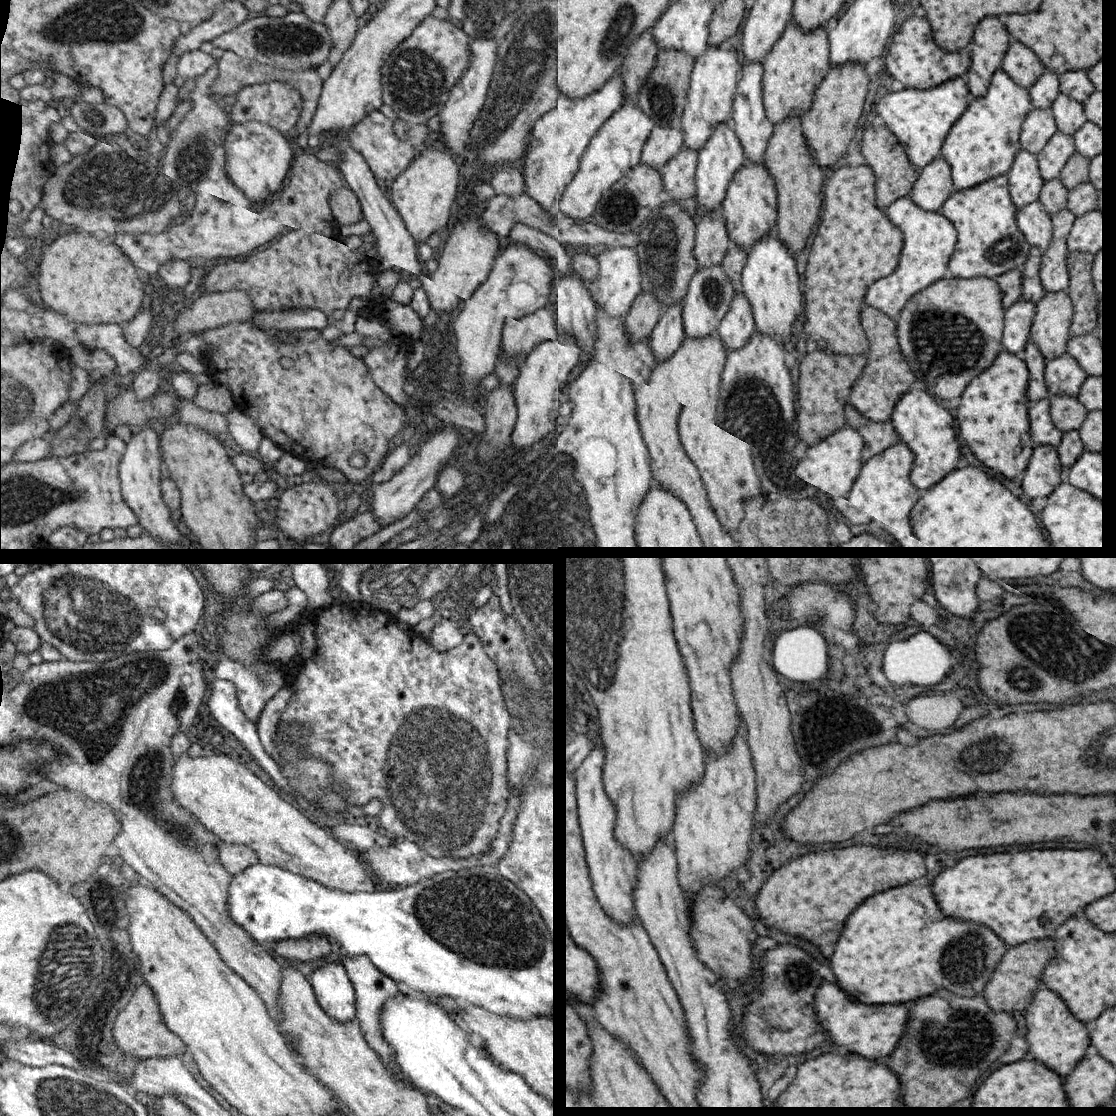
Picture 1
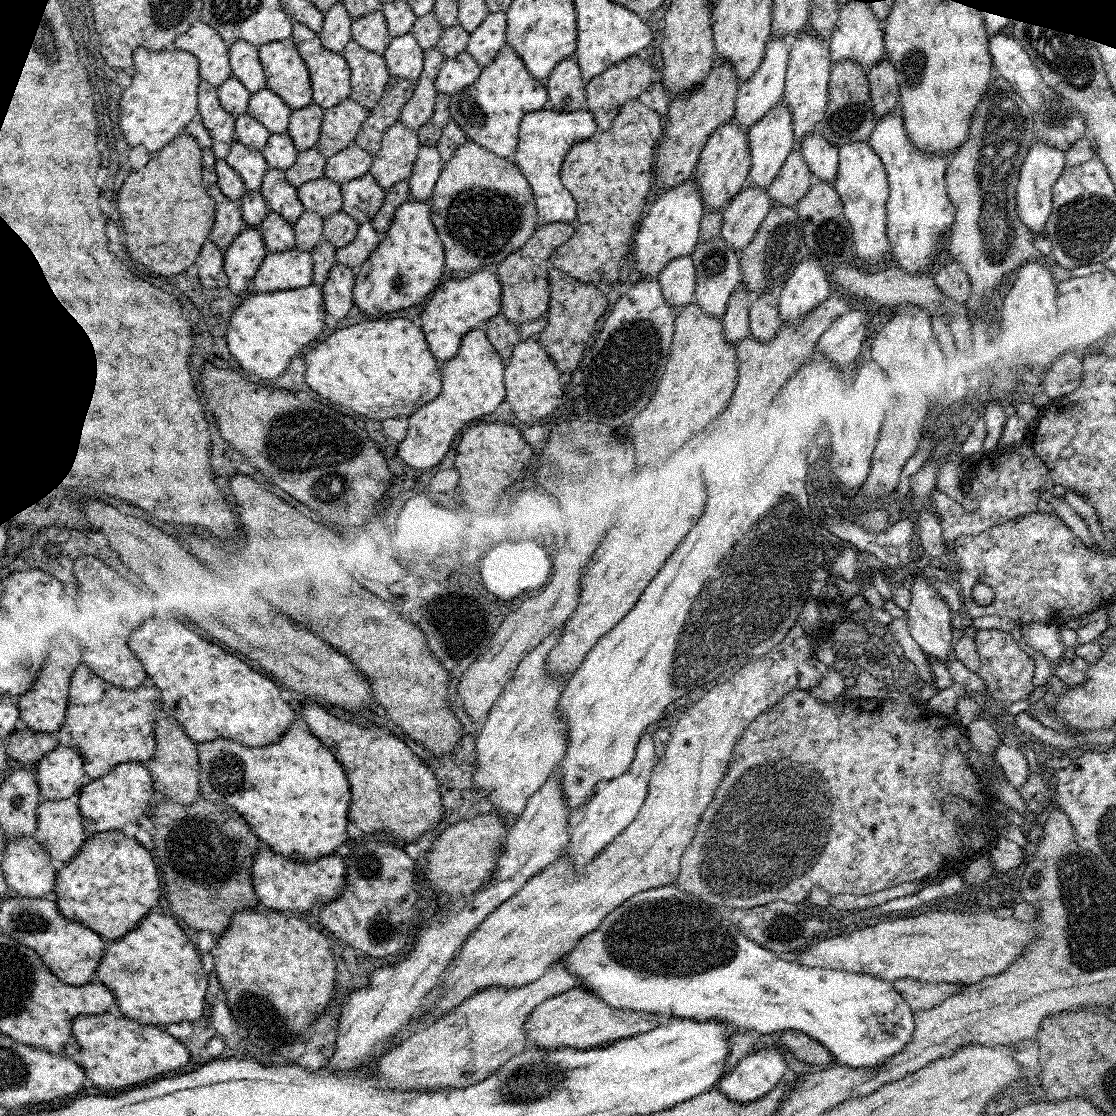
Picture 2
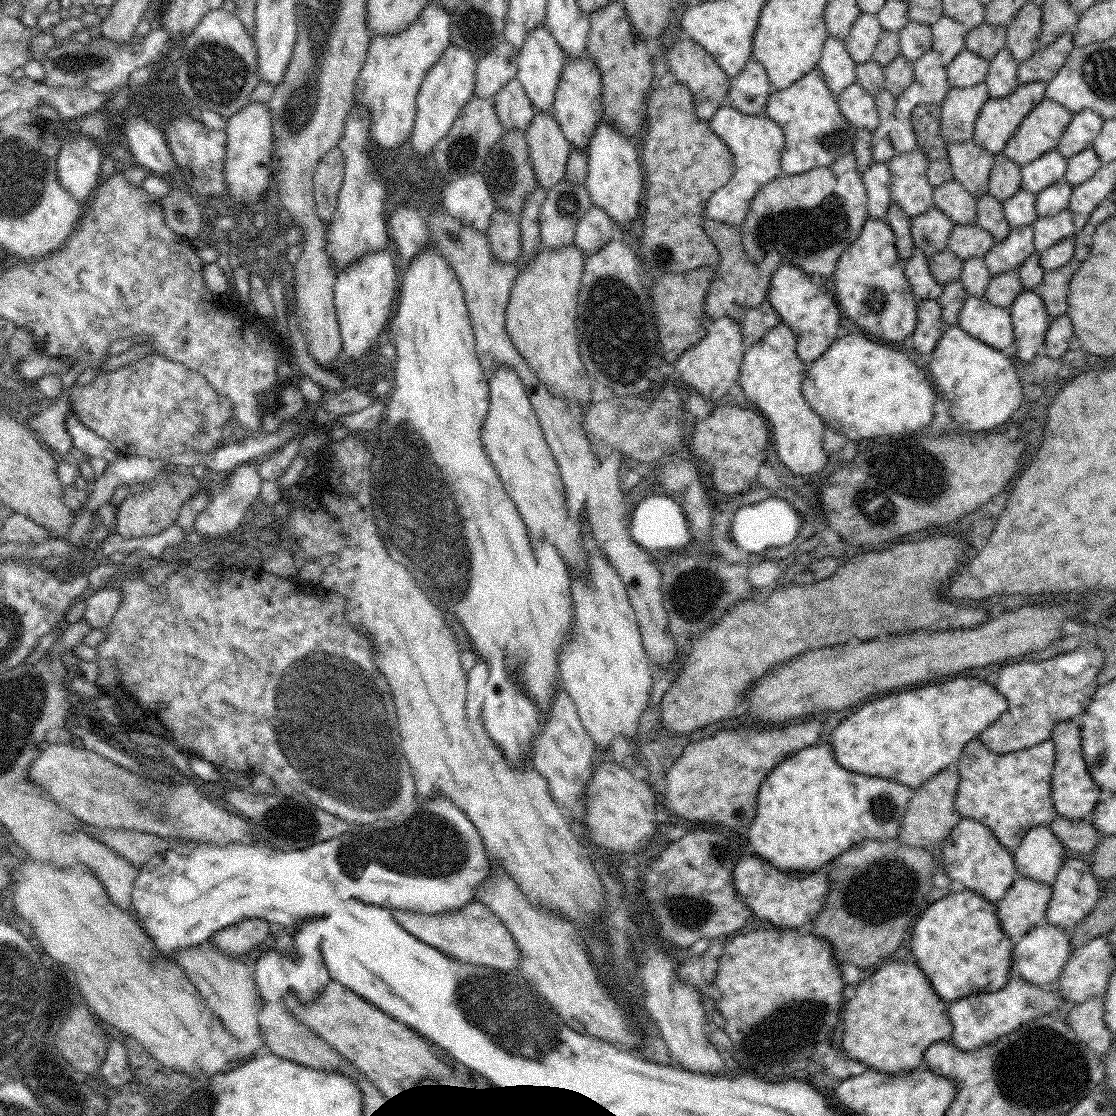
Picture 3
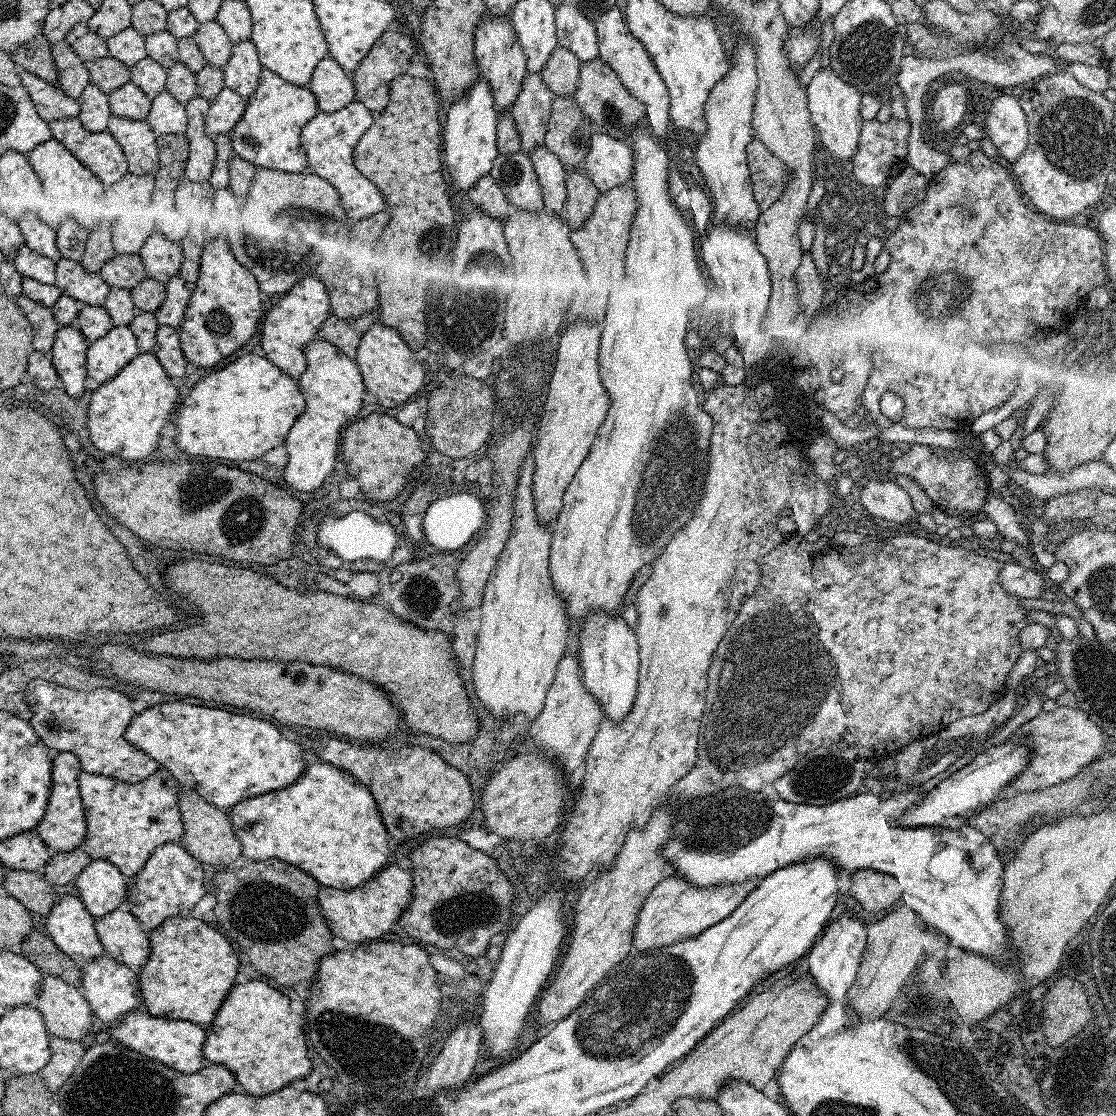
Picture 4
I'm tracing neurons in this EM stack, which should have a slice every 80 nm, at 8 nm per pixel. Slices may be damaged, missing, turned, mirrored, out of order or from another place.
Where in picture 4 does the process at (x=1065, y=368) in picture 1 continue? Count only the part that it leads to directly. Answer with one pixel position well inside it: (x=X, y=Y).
(x=163, y=260)

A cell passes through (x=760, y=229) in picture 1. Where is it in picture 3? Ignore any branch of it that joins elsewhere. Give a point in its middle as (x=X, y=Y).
(x=577, y=107)

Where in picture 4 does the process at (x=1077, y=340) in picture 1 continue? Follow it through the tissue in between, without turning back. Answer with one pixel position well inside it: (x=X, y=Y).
(x=129, y=236)

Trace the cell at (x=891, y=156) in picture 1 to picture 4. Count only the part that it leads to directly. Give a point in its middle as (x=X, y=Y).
(x=390, y=55)

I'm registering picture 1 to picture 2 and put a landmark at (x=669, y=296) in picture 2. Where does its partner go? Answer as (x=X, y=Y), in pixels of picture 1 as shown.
(x=741, y=329)

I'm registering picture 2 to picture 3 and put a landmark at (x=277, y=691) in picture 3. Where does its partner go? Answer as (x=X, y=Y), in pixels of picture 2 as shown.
(x=836, y=808)

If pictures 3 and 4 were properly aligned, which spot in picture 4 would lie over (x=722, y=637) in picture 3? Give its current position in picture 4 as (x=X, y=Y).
(x=395, y=643)

